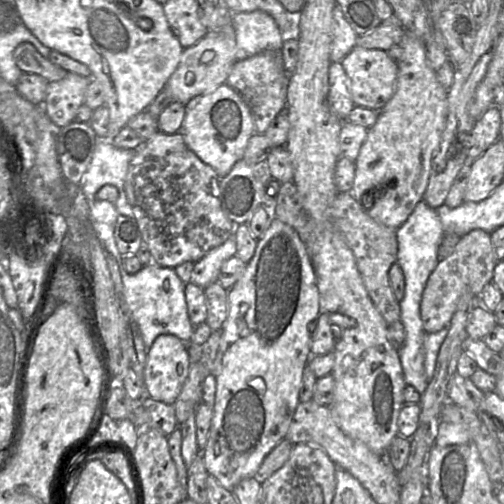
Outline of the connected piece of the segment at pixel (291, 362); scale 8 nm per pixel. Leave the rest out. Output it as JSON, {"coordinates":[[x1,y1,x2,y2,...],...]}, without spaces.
{"coordinates":[[273,217,270,226,257,241,255,253,247,262,243,275,228,290,228,312,221,328,220,345,213,366,213,374,216,378,216,394,212,407,213,416,208,432,207,443,201,452,207,473,213,476,221,486,230,491,243,479,255,477,264,458,280,441,285,439,295,409,300,402,299,394,302,385,303,371,312,356,310,350,311,335,315,328,316,319,321,312,315,270,307,248,298,233,291,226]]}

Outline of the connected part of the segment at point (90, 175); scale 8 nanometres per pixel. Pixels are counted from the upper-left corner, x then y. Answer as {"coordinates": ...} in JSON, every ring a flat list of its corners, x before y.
{"coordinates":[[96,137,96,145,90,165,83,175,80,189,85,194,90,213,90,227,94,230,104,249,117,261,124,264,124,256,118,250,114,238,114,227,119,216,133,216,125,191,125,180,129,164,137,149,118,148,108,139]]}

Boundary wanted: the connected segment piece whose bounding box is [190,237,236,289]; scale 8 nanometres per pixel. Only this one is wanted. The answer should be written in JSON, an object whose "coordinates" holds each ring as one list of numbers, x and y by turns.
{"coordinates":[[234,237,228,238,221,245,209,250,193,267,190,281,205,289,217,281,222,264,236,255]]}

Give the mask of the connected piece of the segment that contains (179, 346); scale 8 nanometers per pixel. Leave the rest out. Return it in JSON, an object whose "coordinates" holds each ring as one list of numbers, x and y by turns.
{"coordinates":[[171,334,157,336,147,349,144,367,146,395,173,405,188,376,189,367,187,343]]}

